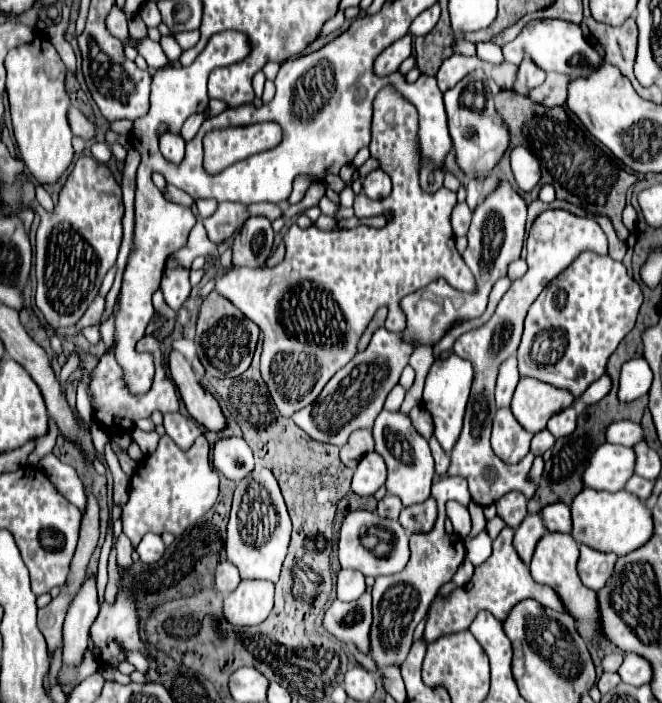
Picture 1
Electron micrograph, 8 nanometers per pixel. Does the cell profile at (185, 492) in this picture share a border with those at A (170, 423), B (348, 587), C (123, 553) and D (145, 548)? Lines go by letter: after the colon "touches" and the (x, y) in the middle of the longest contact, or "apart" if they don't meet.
A: touches (178, 446)
B: apart
C: touches (129, 538)
D: touches (146, 534)

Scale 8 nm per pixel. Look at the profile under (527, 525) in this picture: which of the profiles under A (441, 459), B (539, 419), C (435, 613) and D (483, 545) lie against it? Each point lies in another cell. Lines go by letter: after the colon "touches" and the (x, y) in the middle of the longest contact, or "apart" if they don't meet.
A: apart
B: apart
C: touches (516, 552)
D: apart

